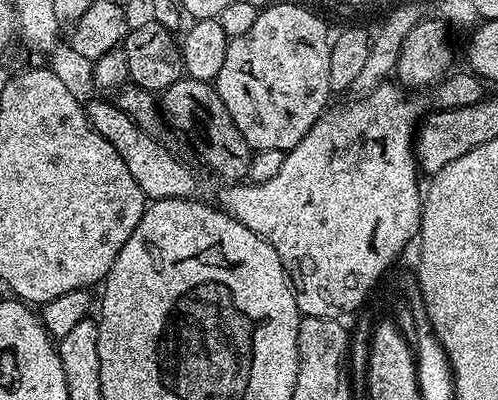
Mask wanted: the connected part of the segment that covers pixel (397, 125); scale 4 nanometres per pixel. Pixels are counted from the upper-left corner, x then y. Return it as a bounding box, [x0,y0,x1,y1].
[220,82,423,318]

